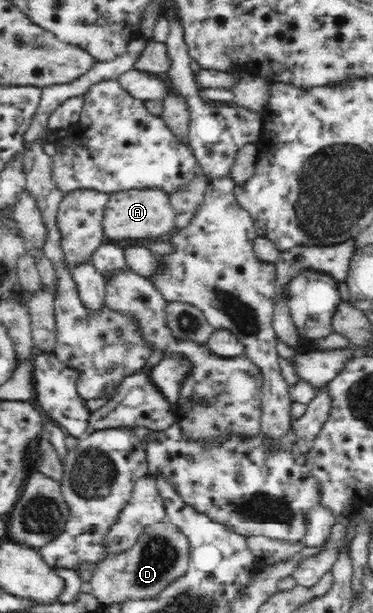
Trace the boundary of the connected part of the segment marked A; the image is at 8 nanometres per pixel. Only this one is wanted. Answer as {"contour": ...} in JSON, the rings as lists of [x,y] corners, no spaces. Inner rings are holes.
{"contour":[[[153,189],[130,190],[109,195],[103,210],[102,230],[104,237],[113,237],[113,241],[123,239],[157,239],[162,235],[172,235],[176,231],[176,213],[165,192]]]}

